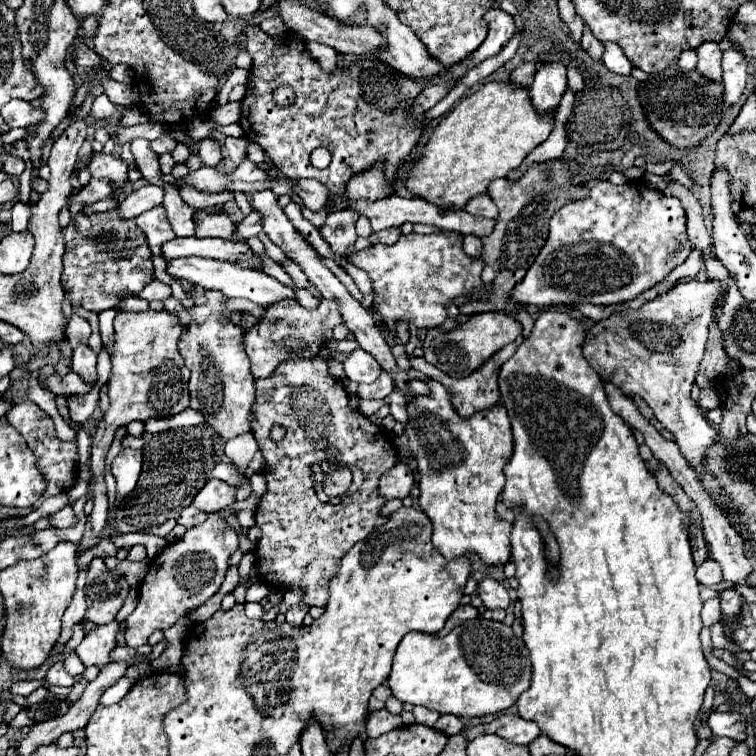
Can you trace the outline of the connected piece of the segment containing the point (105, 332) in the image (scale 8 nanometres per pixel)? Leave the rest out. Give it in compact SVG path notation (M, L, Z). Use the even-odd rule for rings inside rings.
M107 309L99 313L99 327L101 327L101 339L109 355L113 355L113 317L117 315L115 309Z

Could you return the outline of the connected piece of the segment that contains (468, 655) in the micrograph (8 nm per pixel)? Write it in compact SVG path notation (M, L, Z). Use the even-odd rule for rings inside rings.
M471 619L455 627L447 637L407 633L397 647L387 679L401 703L423 705L441 715L483 717L507 711L519 693L531 685L531 659L521 637L499 621Z

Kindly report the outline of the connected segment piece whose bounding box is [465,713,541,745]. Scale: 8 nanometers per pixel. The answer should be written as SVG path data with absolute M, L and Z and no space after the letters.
M509 713L497 715L491 723L465 729L467 739L475 739L475 735L481 735L481 733L499 735L499 737L515 743L515 745L529 745L535 737L541 735L535 721L523 721L523 717L509 715Z

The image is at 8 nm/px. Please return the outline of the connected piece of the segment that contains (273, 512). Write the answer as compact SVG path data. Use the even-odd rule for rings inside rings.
M289 357L275 369L275 373L271 373L271 377L259 379L251 413L253 413L251 433L255 435L257 445L265 457L263 475L267 477L267 493L261 497L261 503L255 511L257 527L263 531L263 537L257 543L257 569L259 569L261 581L263 583L267 581L271 585L281 585L281 587L301 585L305 589L303 603L325 607L329 599L329 581L339 573L341 557L357 541L363 541L365 537L369 537L373 529L377 529L387 521L387 517L379 513L381 507L385 507L387 503L387 499L379 495L379 479L397 461L397 449L381 427L373 425L359 411L351 411L349 395L343 383L329 375L327 361L323 361L321 357L307 357L307 359ZM273 425L279 425L285 429L285 437L277 443L269 439ZM329 443L337 445L339 449L349 449L351 465L365 465L365 481L361 489L353 495L343 497L335 505L319 501L317 491L313 489L313 477L311 477L313 463L327 459L325 451Z

